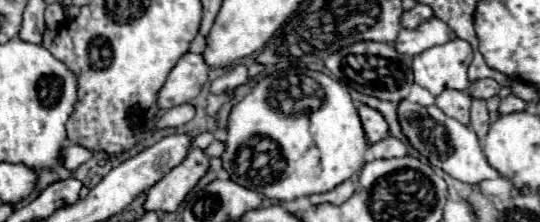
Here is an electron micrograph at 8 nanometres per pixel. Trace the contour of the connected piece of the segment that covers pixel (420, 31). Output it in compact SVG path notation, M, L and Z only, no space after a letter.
M432 18L428 22L422 22L416 30L402 28L398 32L394 46L400 54L416 56L416 54L424 52L426 48L432 48L436 44L446 44L452 38L454 38L454 32L448 28L448 24L444 24L438 18Z

